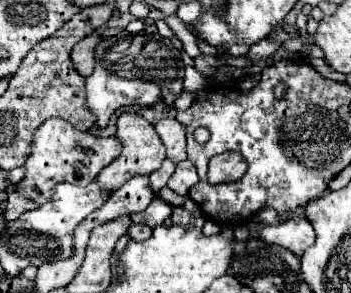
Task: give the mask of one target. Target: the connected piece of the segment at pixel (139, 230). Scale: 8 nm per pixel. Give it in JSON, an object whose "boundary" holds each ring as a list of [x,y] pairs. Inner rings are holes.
{"boundary":[[[133,224],[133,226],[129,228],[127,236],[129,236],[131,240],[139,242],[139,240],[145,240],[147,236],[151,236],[151,228],[149,228],[149,226],[139,226],[139,224]]]}

